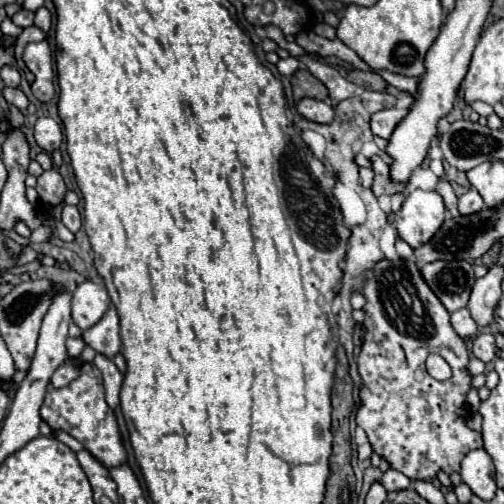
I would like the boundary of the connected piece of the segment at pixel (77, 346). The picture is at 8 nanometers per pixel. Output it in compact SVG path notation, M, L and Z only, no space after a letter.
M68 337L66 340L67 352L69 356L72 357L78 358L81 355L85 345L86 344L81 337L77 338Z

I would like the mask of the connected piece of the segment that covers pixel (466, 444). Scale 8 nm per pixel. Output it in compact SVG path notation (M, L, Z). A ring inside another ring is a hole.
M413 259L377 261L373 269L367 273L363 295L367 303L363 307L365 337L357 357L357 369L363 381L359 389L361 403L355 415L357 425L365 429L373 449L381 457L385 457L393 469L405 473L409 479L433 479L437 471L459 471L461 459L467 455L467 451L481 447L483 439L477 431L471 431L465 425L465 395L469 393L471 385L471 375L465 371L469 363L469 353L465 341L455 333L455 329L449 323L449 311L425 283ZM431 353L441 355L449 363L453 371L451 379L437 381L427 373L425 359Z

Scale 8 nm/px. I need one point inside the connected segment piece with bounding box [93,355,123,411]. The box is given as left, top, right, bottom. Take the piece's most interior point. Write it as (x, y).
(112, 379)

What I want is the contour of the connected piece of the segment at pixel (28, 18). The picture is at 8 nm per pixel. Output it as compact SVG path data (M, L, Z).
M21 9L21 11L19 11L19 13L15 13L11 19L13 19L13 23L15 23L15 25L19 25L19 27L31 27L31 25L33 25L33 17L35 17L35 13L33 13L33 11Z

